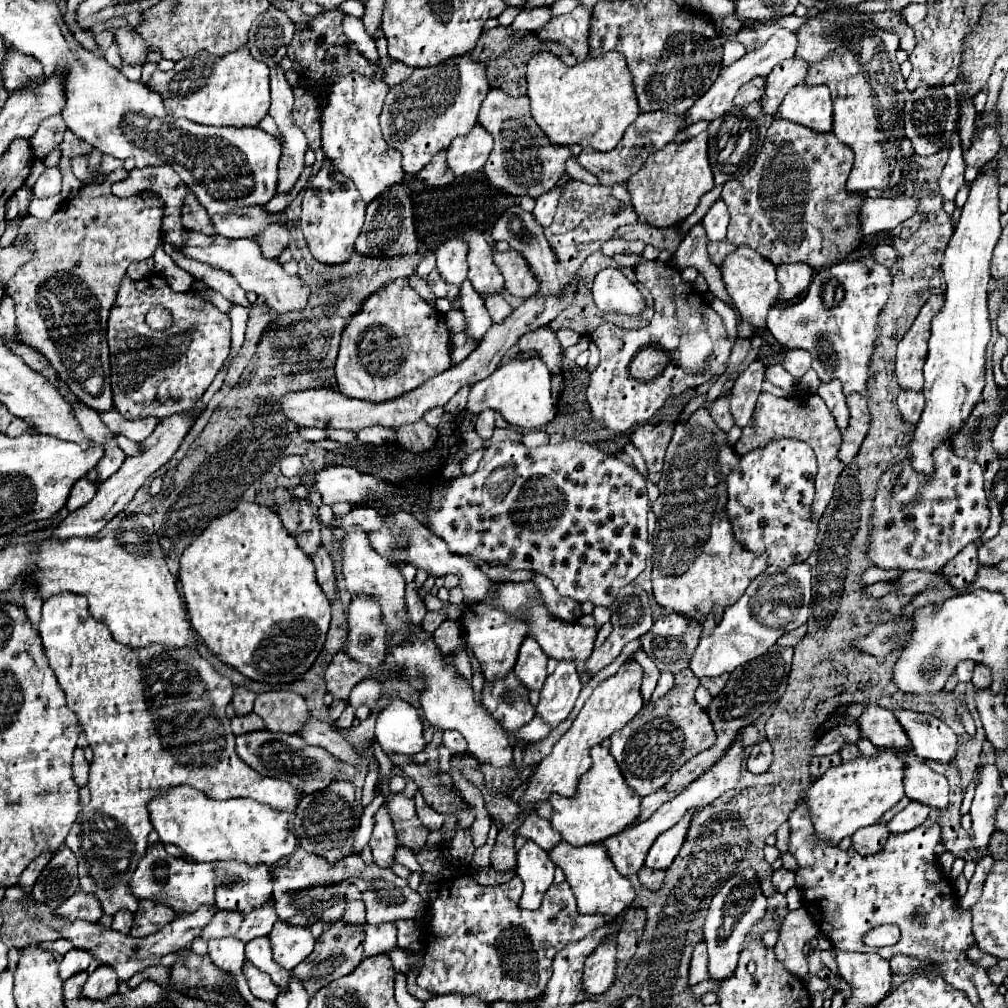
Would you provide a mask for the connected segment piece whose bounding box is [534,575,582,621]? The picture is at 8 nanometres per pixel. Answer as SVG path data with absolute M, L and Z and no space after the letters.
M536 575L536 577L534 577L534 583L538 585L538 591L542 593L542 601L546 603L548 611L550 611L556 619L576 621L578 617L582 617L580 603L576 603L576 601L570 599L570 597L562 597L546 577Z

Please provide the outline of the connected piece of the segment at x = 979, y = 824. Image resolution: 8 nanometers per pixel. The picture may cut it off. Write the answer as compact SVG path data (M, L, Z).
M994 755L984 759L986 765L976 785L976 795L970 807L972 815L972 841L978 855L986 855L988 839L994 831L996 813L1004 801L1004 789L1000 785L1000 773L994 767Z

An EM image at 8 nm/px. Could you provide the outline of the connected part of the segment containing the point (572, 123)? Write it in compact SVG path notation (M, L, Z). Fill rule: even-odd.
M618 51L600 57L588 57L568 67L558 55L536 53L526 71L532 117L554 145L590 145L598 151L610 151L622 139L626 127L638 117L632 75Z

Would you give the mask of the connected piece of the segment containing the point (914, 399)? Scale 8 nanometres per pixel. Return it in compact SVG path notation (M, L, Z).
M900 389L898 393L898 409L904 419L918 423L922 407L924 407L924 397L922 391L912 391L912 389Z

